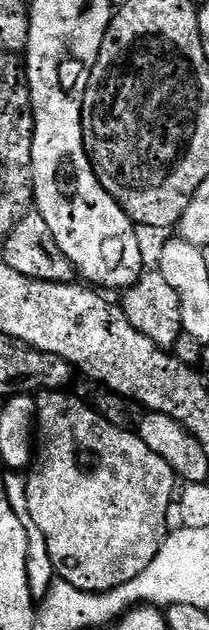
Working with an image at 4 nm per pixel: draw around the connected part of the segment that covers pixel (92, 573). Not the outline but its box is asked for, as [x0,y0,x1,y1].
[25,394,179,592]

